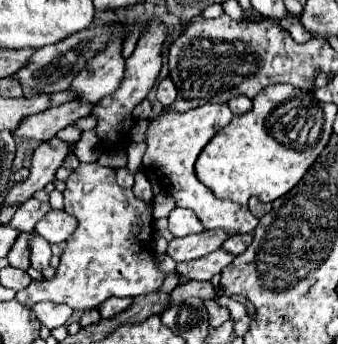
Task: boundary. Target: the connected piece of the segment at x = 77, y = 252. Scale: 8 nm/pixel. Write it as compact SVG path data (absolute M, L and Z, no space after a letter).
M81 163L69 175L63 197L65 211L77 217L79 227L67 237L55 275L51 279L31 281L29 287L17 291L17 299L23 305L33 307L39 301L53 301L87 311L99 307L109 297L137 297L159 291L165 275L153 255L151 201L137 199L131 189L119 187L115 171L99 163Z

